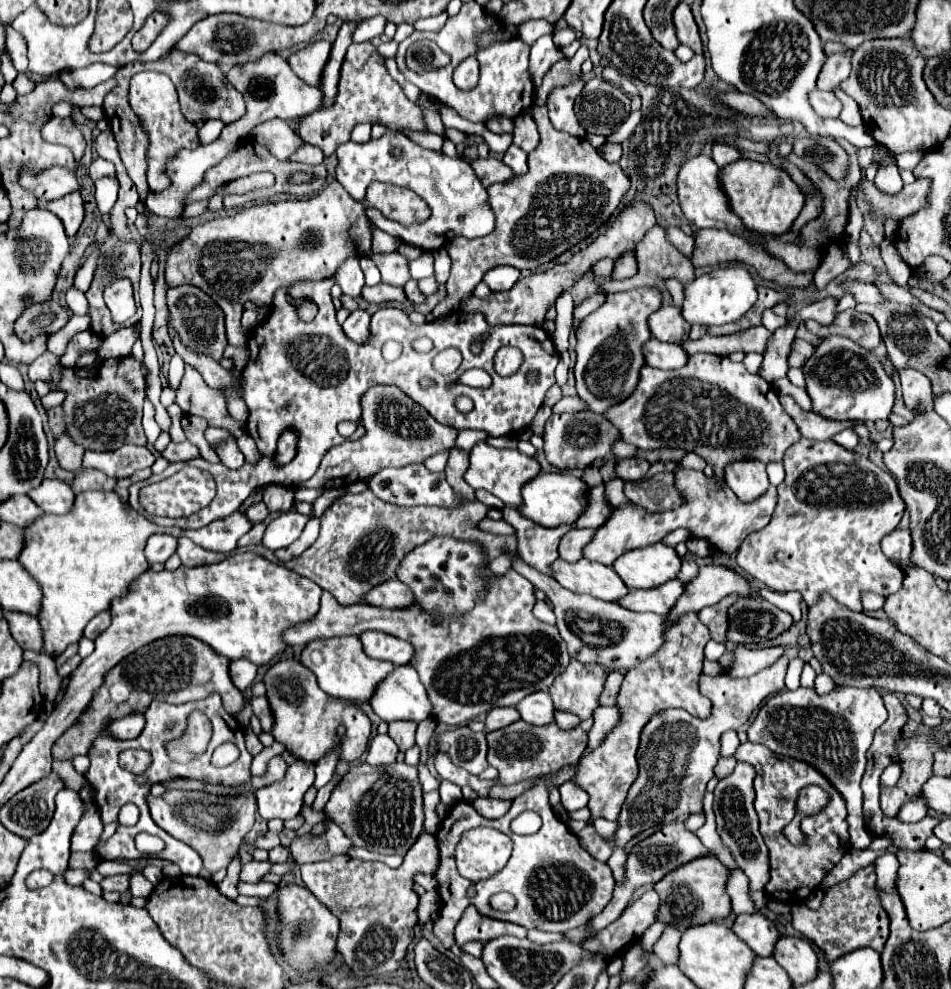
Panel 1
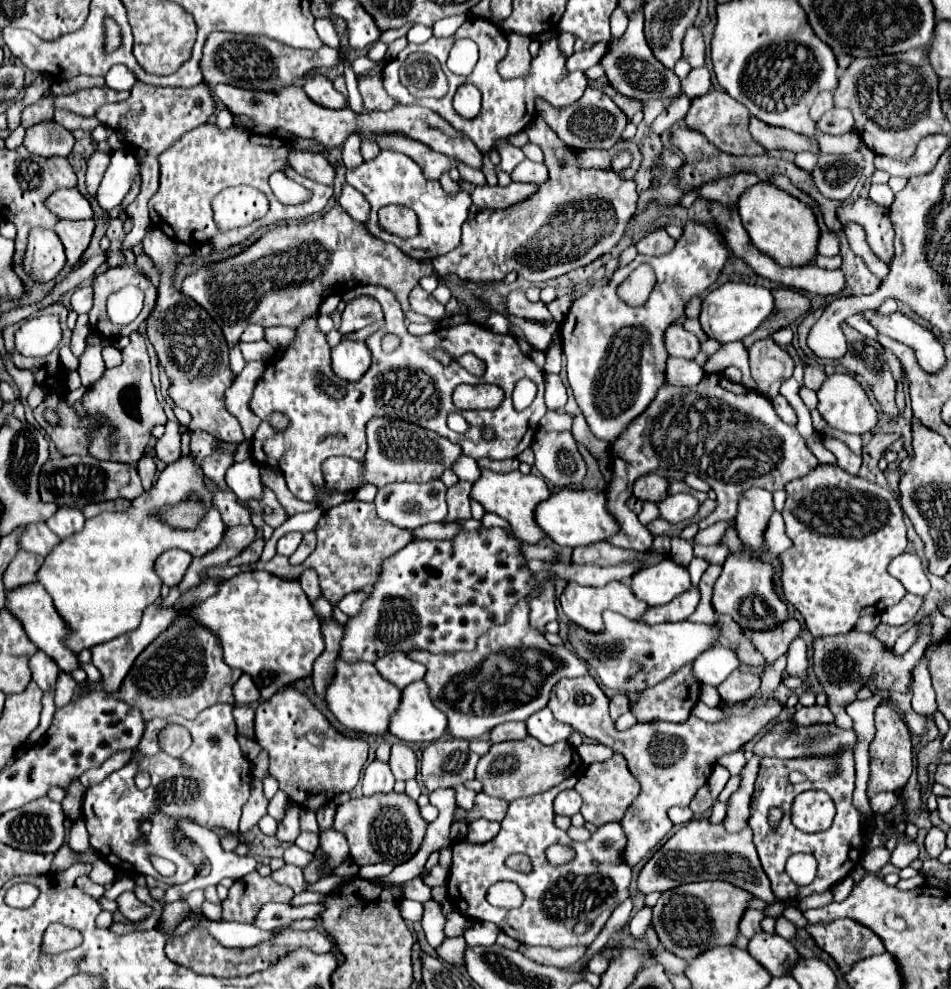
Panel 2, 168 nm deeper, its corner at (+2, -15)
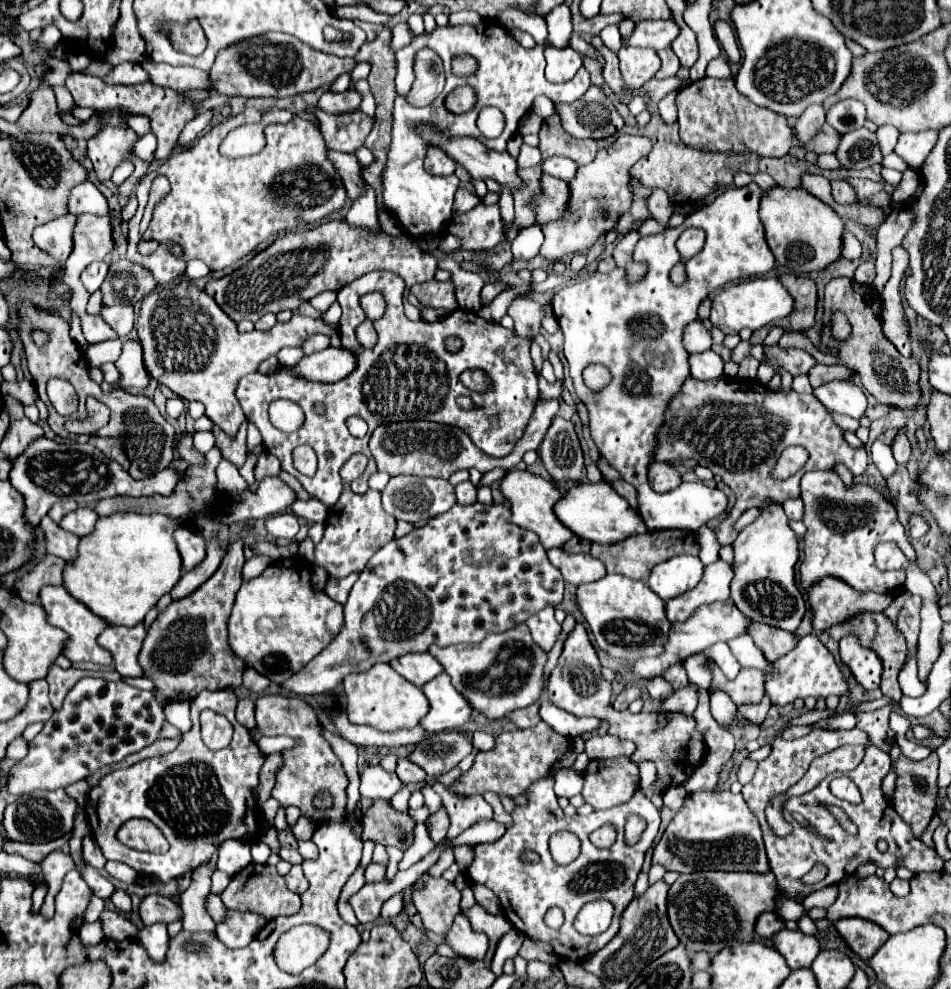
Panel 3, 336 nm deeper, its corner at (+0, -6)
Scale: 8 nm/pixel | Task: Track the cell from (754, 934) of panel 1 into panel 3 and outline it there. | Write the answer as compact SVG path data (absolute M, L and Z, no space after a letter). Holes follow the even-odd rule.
M781 929L771 937L773 947L785 957L789 969L809 967L815 955L819 953L819 943L813 935L805 935L801 931Z

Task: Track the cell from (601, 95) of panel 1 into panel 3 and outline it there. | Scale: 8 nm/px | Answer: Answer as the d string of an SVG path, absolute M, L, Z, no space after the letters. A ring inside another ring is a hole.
M591 85L587 93L573 103L555 103L555 111L561 117L563 129L577 139L605 139L615 135L623 127L623 117L617 113L611 99L597 85Z

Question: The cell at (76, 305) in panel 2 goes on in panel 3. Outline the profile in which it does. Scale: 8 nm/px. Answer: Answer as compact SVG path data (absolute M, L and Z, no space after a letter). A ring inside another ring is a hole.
M99 261L99 263L91 263L91 265L81 273L81 281L83 281L83 285L85 285L85 289L87 289L89 293L95 293L95 291L101 287L101 283L103 283L103 279L105 279L105 275L107 275L107 269L109 269L109 265L103 263L103 261Z

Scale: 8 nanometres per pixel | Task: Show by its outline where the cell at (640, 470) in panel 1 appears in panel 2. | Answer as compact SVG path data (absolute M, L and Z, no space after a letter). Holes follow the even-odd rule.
M647 474L647 476L641 476L635 486L633 486L633 494L641 500L647 500L647 502L661 502L665 500L667 496L667 488L669 488L669 482L659 476L659 474Z

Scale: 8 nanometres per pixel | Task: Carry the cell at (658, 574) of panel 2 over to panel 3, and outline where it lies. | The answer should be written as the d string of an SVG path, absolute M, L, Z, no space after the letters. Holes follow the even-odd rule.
M675 555L651 569L647 585L663 601L673 599L701 581L701 561L693 555Z

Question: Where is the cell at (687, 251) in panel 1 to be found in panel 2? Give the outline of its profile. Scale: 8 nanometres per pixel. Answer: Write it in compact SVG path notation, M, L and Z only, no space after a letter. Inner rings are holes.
M655 230L655 232L649 232L645 238L641 238L635 246L637 246L639 254L661 256L661 254L669 254L673 250L673 238L665 230Z

